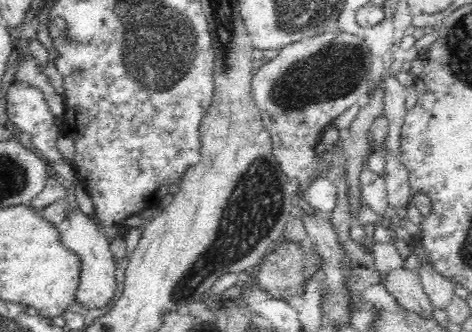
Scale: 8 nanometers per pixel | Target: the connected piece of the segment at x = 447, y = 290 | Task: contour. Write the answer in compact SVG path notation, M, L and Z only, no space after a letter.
M424 263L419 272L424 292L430 297L435 308L448 310L455 295L455 284L434 271L432 265Z

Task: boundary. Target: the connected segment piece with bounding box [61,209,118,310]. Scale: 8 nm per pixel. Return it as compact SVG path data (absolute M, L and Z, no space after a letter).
M72 209L68 215L69 227L61 232L62 244L70 250L76 251L81 256L80 282L75 292L75 302L92 308L104 308L108 306L118 288L116 282L116 262L110 251L110 241L97 226L92 215Z

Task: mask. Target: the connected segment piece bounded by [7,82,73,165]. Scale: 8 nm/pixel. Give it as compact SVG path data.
M14 82L7 90L7 115L10 121L18 126L19 130L26 132L32 140L32 150L35 150L43 159L51 163L66 162L71 164L73 160L65 160L64 155L59 151L57 140L60 134L59 126L56 124L56 116L50 111L46 99L40 89L27 83Z

